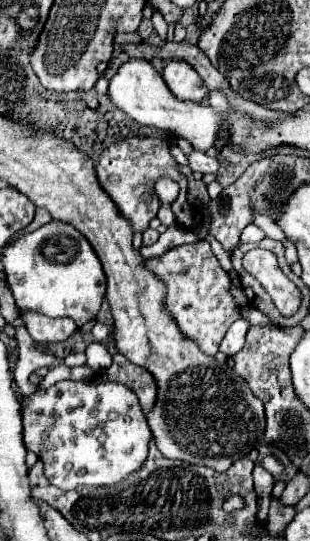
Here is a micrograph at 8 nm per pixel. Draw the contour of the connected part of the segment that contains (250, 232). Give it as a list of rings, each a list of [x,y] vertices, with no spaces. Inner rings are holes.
[[[249,223],[249,227],[245,227],[245,231],[241,233],[241,243],[259,243],[263,237],[265,233],[257,225]]]

